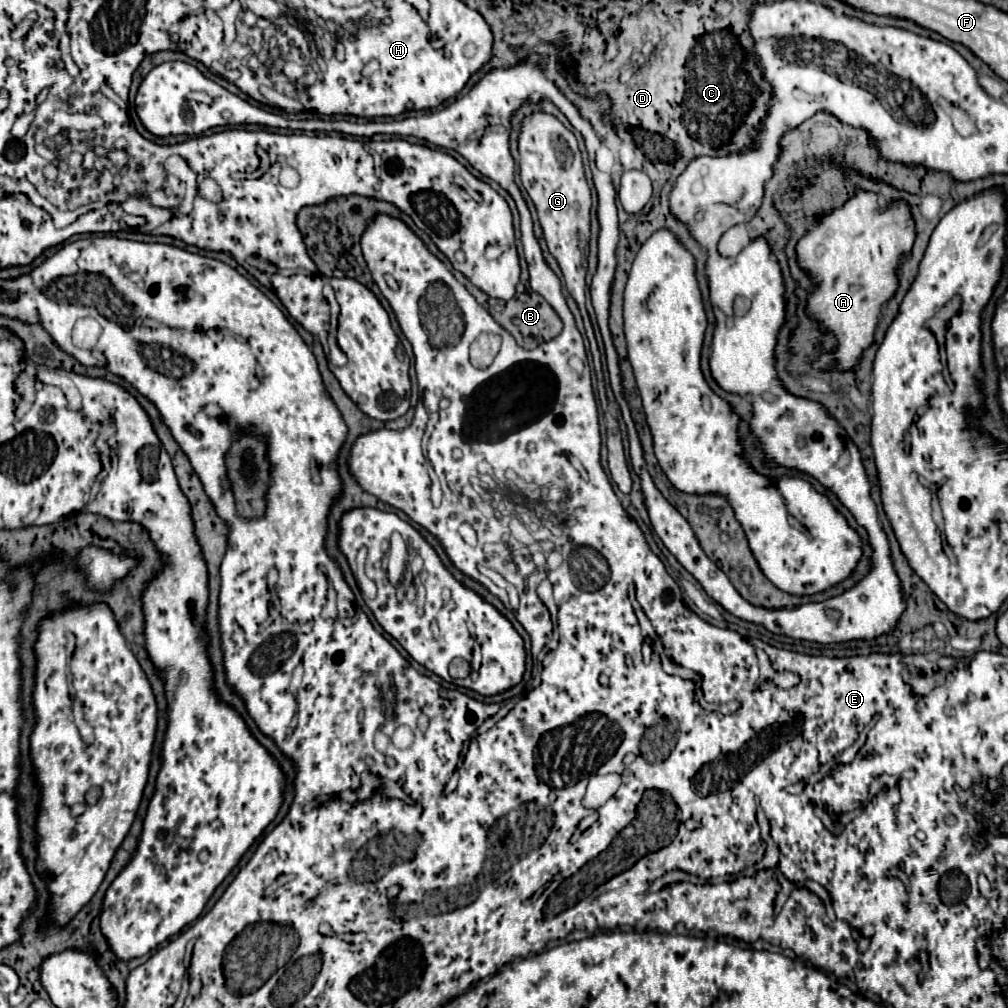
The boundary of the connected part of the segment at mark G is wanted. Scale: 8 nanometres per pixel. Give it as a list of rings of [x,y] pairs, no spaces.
[[[535,113],[523,121],[521,137],[519,137],[519,155],[521,155],[521,161],[519,161],[521,183],[537,207],[537,217],[543,227],[543,235],[545,235],[549,253],[557,259],[557,263],[563,271],[563,277],[565,277],[565,287],[571,293],[571,297],[577,301],[583,319],[589,351],[592,354],[593,369],[597,378],[597,393],[601,408],[602,404],[608,404],[608,399],[601,353],[586,309],[587,263],[585,263],[585,255],[589,251],[591,205],[593,203],[591,203],[591,189],[589,189],[585,173],[583,173],[581,151],[577,147],[575,135],[569,129],[565,129],[561,121],[557,121],[551,115],[545,115],[545,113]]]

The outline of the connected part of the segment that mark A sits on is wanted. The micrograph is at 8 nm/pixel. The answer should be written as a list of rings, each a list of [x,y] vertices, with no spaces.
[[[859,193],[855,199],[849,199],[845,207],[825,215],[817,229],[809,231],[799,241],[799,266],[808,272],[814,282],[814,289],[806,296],[806,313],[815,315],[821,321],[821,325],[827,331],[835,333],[839,339],[839,349],[833,355],[823,355],[819,359],[821,367],[827,367],[831,361],[835,361],[839,369],[851,369],[859,361],[863,349],[867,349],[873,343],[873,333],[881,315],[881,305],[893,297],[899,283],[899,257],[903,253],[909,253],[913,237],[913,221],[909,217],[907,205],[901,203],[883,211],[877,205],[877,197],[873,193]]]

